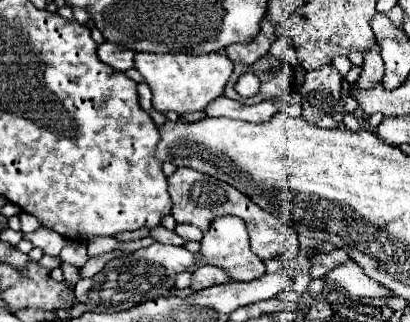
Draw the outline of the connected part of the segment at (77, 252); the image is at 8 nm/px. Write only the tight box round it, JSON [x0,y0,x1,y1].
[59,240,89,267]

